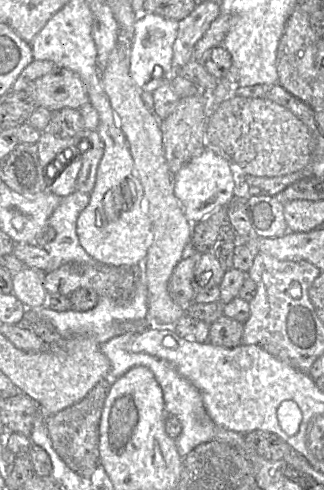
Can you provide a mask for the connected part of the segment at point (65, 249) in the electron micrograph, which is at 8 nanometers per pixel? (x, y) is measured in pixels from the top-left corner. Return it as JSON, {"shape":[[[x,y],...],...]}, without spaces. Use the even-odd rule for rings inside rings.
{"shape":[[[79,190],[62,198],[60,205],[48,219],[56,229],[55,238],[43,248],[54,261],[61,264],[105,265],[94,260],[81,246],[76,232],[77,218],[90,200],[88,193]]]}

